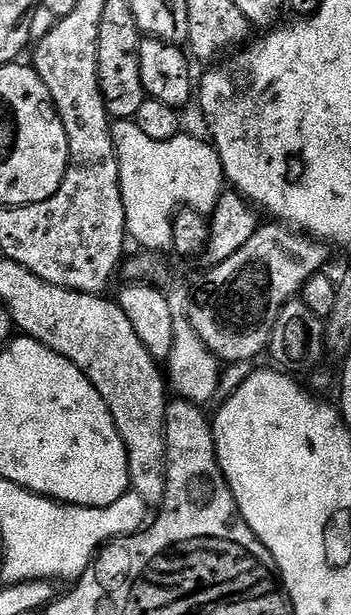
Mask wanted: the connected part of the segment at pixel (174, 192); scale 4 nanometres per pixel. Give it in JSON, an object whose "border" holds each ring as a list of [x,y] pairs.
{"border":[[[120,119],[111,126],[112,141],[118,158],[120,169],[120,193],[124,197],[124,217],[126,218],[126,233],[131,240],[139,243],[139,248],[150,253],[169,252],[173,248],[172,225],[174,215],[184,207],[203,213],[213,212],[218,199],[224,194],[224,176],[222,162],[218,152],[205,138],[193,139],[187,133],[180,133],[168,141],[152,141],[141,131],[140,125],[134,119]]]}

